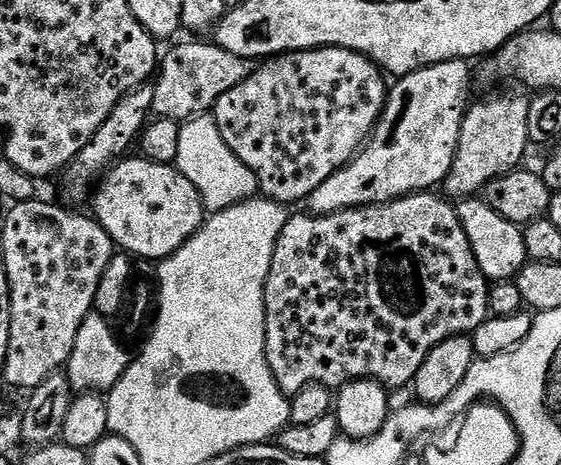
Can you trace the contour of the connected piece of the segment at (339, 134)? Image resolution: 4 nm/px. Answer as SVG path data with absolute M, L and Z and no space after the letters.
M329 45L319 49L301 49L295 53L279 53L276 57L263 60L253 73L247 75L239 85L232 87L232 91L224 91L224 95L220 95L220 99L216 99L212 116L216 127L220 127L220 135L224 135L224 143L228 143L228 147L232 147L236 159L240 159L240 163L244 163L244 167L248 167L252 171L252 175L256 175L259 190L270 200L293 207L297 201L305 202L309 199L312 191L316 191L316 187L320 187L320 183L324 183L324 179L332 176L335 170L342 169L362 148L368 134L374 129L374 124L378 121L383 106L386 105L388 81L385 79L387 80L383 70L379 69L370 58L351 49L341 49Z

